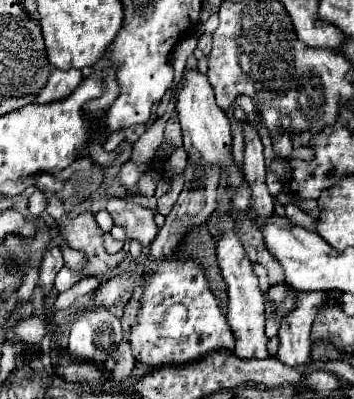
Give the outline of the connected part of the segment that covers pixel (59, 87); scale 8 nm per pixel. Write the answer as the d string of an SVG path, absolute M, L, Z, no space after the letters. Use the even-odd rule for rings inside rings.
M55 69L47 81L47 87L43 87L43 91L35 97L37 103L55 103L55 99L65 99L65 95L69 95L71 91L75 91L75 87L83 81L81 71L77 69Z

